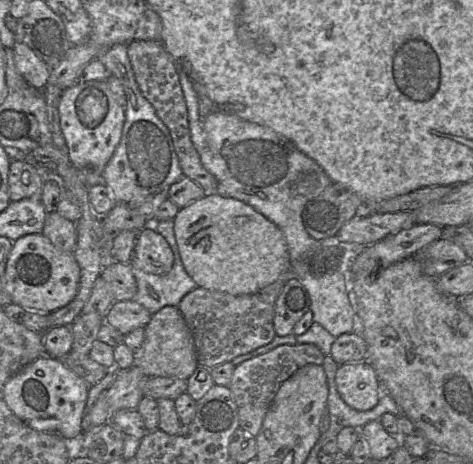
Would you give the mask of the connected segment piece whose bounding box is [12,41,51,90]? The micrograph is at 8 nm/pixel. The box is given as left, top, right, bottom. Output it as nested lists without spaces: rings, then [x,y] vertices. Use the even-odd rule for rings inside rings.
[[[16,41],[12,50],[16,68],[23,78],[34,88],[45,88],[51,68],[24,43]]]

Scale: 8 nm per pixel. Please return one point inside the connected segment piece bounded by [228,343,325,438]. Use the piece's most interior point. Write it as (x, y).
(255, 382)

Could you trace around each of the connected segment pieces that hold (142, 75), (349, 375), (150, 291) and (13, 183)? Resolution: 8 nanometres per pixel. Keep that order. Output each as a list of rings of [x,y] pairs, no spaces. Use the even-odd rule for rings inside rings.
[[[132,41],[127,45],[127,53],[143,96],[153,105],[157,116],[164,122],[171,134],[184,176],[199,184],[206,193],[217,193],[217,180],[202,165],[191,140],[188,110],[179,80],[178,65],[160,41]]]
[[[367,359],[339,365],[335,382],[343,401],[355,410],[368,411],[379,402],[380,382]]]
[[[179,251],[173,254],[174,265],[163,275],[144,272],[134,265],[132,259],[129,262],[137,282],[137,292],[132,300],[144,306],[152,315],[165,306],[178,307],[183,297],[198,287],[186,272]]]
[[[12,160],[9,170],[10,201],[40,197],[45,175],[32,161]]]

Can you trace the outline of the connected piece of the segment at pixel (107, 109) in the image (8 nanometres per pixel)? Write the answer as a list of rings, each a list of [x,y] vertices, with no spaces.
[[[105,80],[77,81],[62,91],[58,103],[60,126],[68,158],[77,169],[94,168],[103,172],[120,142],[125,108],[120,106]]]

